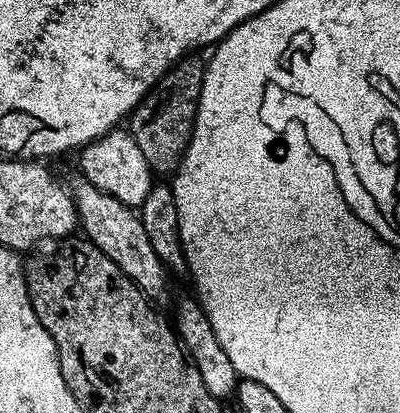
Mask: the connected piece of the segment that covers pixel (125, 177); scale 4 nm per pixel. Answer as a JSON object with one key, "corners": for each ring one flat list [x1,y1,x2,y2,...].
{"corners":[[129,129,110,130,105,136,82,147,78,151,77,157,79,157,79,166,83,169,82,177,103,194,121,200,121,204,138,208,149,196,153,185,153,171]]}

